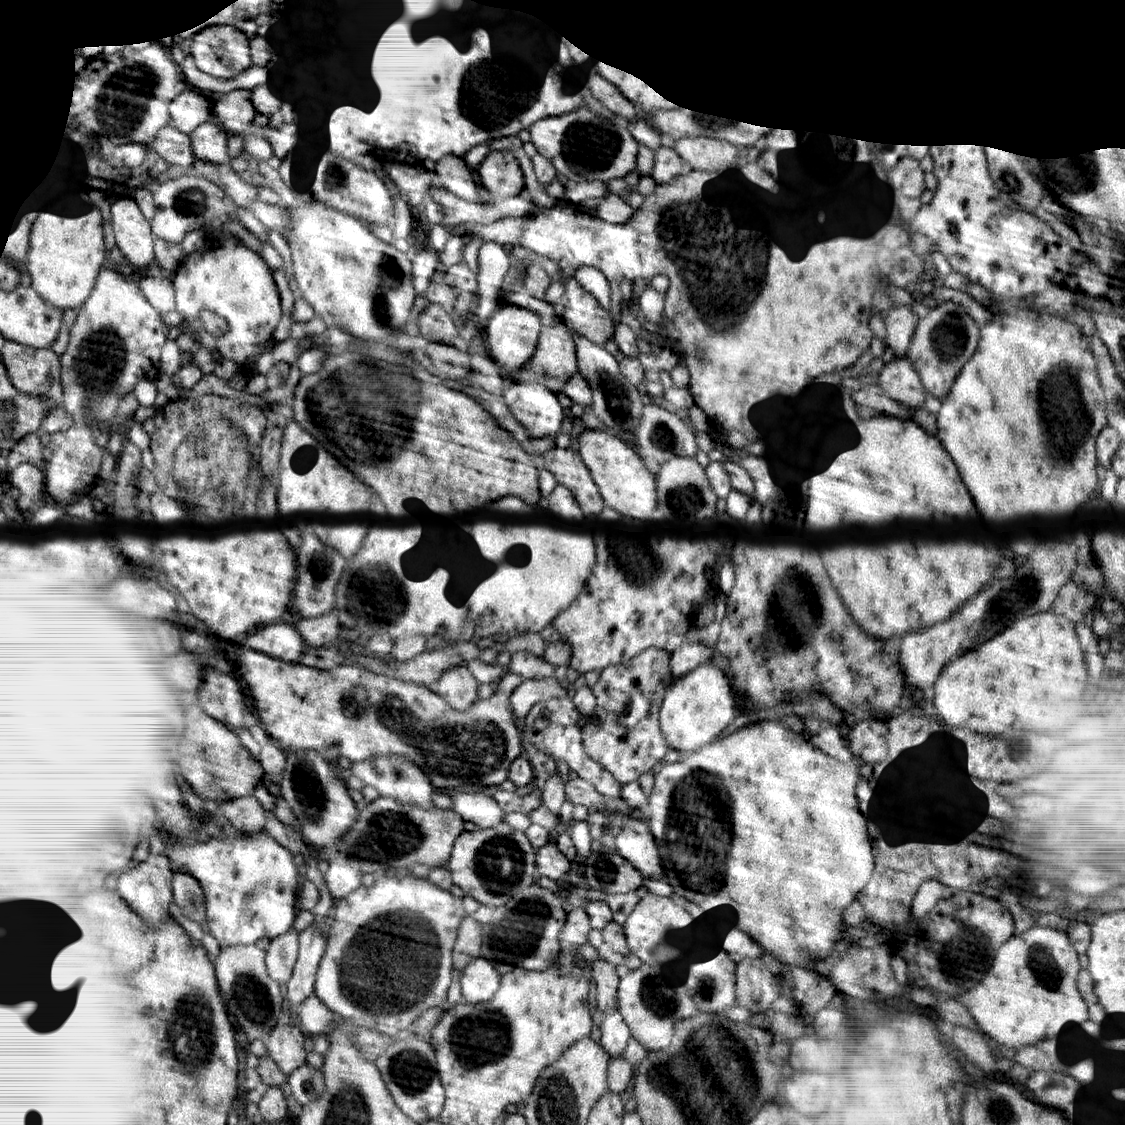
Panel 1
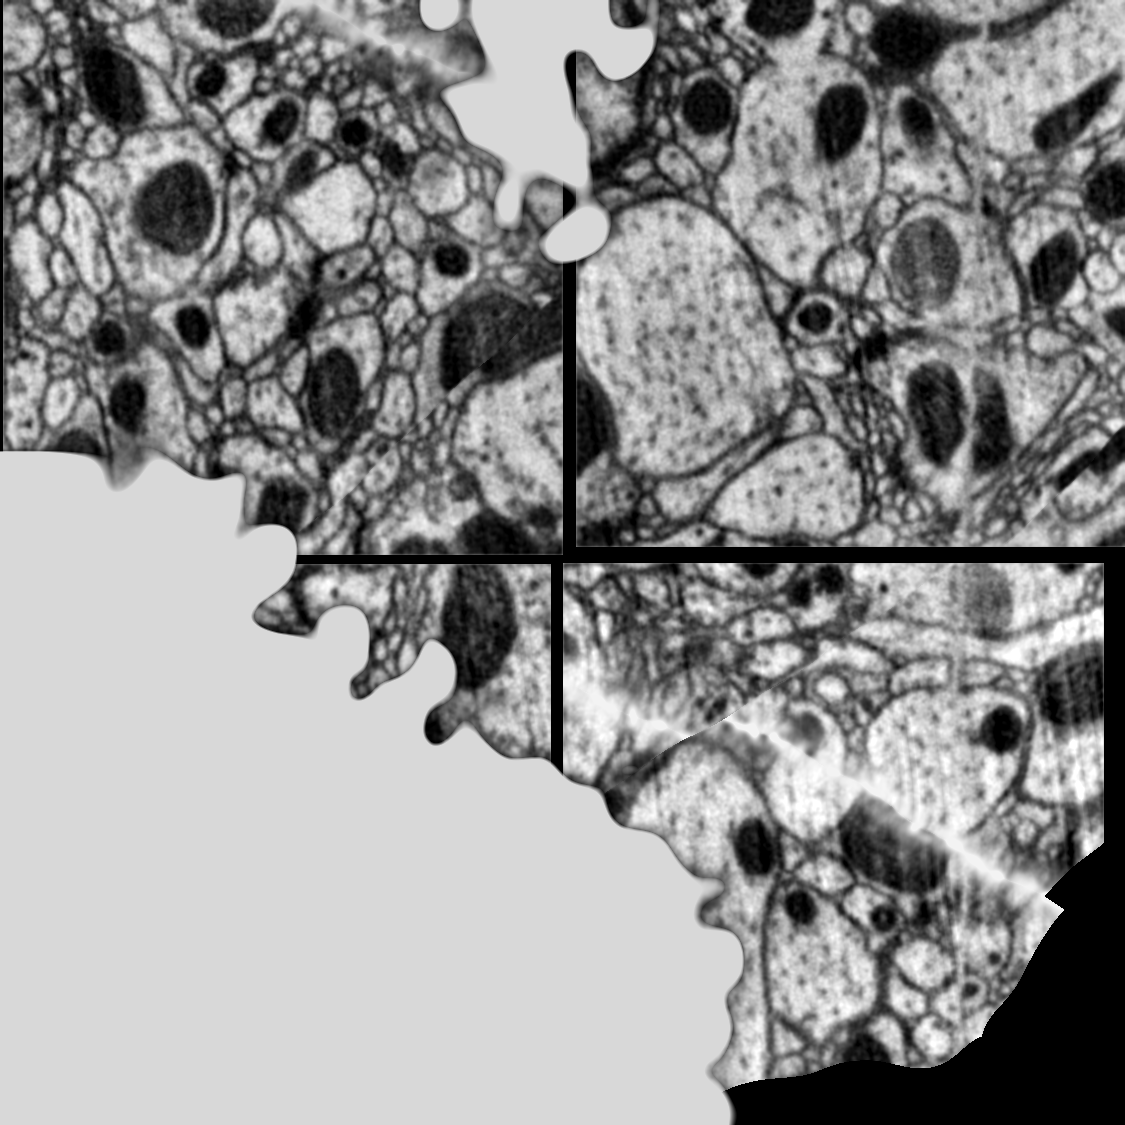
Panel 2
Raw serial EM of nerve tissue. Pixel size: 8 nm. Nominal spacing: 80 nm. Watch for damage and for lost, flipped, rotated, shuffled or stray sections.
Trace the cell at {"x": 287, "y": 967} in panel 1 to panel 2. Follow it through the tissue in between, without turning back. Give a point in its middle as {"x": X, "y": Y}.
{"x": 50, "y": 216}

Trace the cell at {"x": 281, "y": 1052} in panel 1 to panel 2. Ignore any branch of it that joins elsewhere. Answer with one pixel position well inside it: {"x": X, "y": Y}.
{"x": 83, "y": 310}

